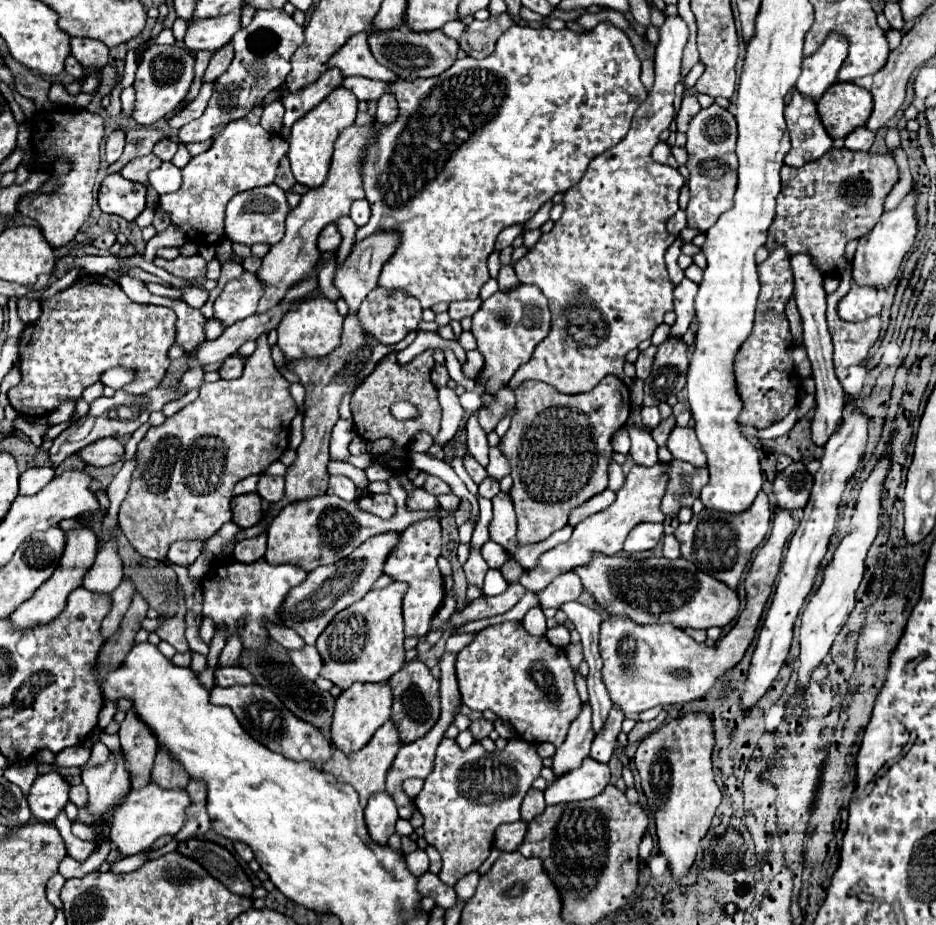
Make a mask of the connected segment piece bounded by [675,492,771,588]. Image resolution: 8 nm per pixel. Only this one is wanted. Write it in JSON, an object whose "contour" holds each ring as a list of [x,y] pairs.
{"contour":[[[759,492],[751,508],[741,512],[739,516],[731,516],[725,512],[711,512],[703,508],[699,514],[693,514],[689,524],[679,524],[675,530],[675,538],[681,542],[681,556],[691,560],[699,570],[715,576],[725,582],[729,588],[737,588],[743,568],[747,566],[751,552],[765,540],[771,520],[771,506],[765,492]]]}

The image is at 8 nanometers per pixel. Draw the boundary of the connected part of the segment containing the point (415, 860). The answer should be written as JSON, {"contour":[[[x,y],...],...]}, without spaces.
{"contour":[[[417,850],[405,856],[407,858],[407,866],[415,876],[423,876],[429,870],[429,858],[425,854],[425,850]]]}

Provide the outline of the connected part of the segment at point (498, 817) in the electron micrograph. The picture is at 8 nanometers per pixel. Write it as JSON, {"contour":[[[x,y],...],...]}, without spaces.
{"contour":[[[513,736],[503,750],[495,750],[495,752],[487,752],[479,742],[469,746],[467,750],[461,750],[455,740],[449,740],[449,738],[441,740],[441,744],[437,748],[433,772],[425,778],[425,786],[413,802],[425,818],[423,838],[427,840],[427,844],[437,848],[437,852],[443,858],[443,868],[441,868],[439,878],[445,884],[455,886],[463,876],[479,870],[479,866],[487,860],[487,856],[491,852],[495,828],[501,824],[519,820],[519,816],[521,816],[519,806],[523,802],[523,796],[531,788],[533,780],[539,778],[541,768],[543,768],[541,756],[537,754],[535,746],[521,740],[519,736]]]}

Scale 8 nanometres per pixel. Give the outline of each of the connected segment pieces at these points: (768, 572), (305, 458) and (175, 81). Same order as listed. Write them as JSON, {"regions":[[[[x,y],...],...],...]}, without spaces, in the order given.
{"regions":[[[[779,510],[773,520],[773,530],[769,540],[759,548],[751,570],[745,578],[747,606],[739,614],[737,624],[729,630],[727,636],[719,640],[715,648],[697,644],[681,628],[673,624],[635,624],[625,616],[609,616],[603,620],[599,652],[603,658],[603,682],[607,692],[625,716],[639,714],[643,710],[665,706],[665,704],[685,704],[697,698],[703,698],[707,690],[731,668],[735,668],[749,644],[755,638],[755,630],[761,620],[761,612],[771,596],[775,576],[781,568],[781,552],[785,542],[795,530],[795,522],[789,512]]],[[[349,314],[343,322],[343,336],[341,336],[341,346],[329,354],[323,360],[299,360],[297,364],[289,364],[291,370],[297,372],[297,376],[301,378],[301,384],[305,388],[305,418],[303,418],[303,442],[297,448],[297,460],[289,466],[287,474],[285,474],[285,496],[277,502],[277,504],[269,504],[267,506],[267,520],[265,520],[265,530],[269,528],[271,520],[291,502],[299,502],[299,500],[309,500],[311,496],[321,496],[328,489],[329,472],[327,472],[327,464],[329,464],[329,438],[331,438],[331,430],[335,426],[335,422],[339,420],[339,402],[341,396],[345,392],[349,392],[353,380],[369,376],[369,372],[373,372],[373,368],[379,364],[379,360],[391,352],[399,352],[403,350],[405,344],[379,344],[379,340],[375,340],[373,336],[367,336],[367,332],[363,332],[357,314]]],[[[151,44],[149,50],[143,54],[143,60],[137,68],[137,76],[135,76],[135,84],[133,84],[135,92],[137,92],[137,100],[135,100],[131,118],[139,126],[151,126],[157,120],[161,120],[165,114],[175,110],[181,104],[181,100],[187,96],[189,86],[193,84],[193,78],[195,78],[193,64],[195,64],[195,60],[179,46]]]]}

